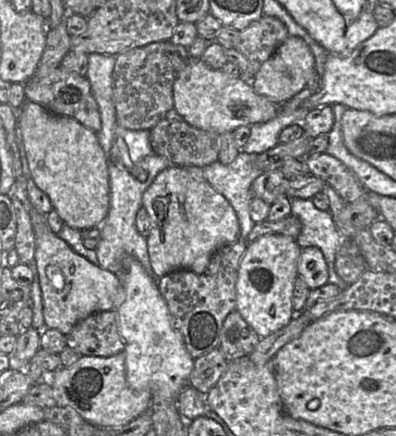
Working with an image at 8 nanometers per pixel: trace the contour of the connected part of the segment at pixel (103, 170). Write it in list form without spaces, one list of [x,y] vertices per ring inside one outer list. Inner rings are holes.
[[[25,101],[17,111],[17,127],[37,187],[47,194],[65,225],[78,230],[97,228],[110,207],[108,165],[97,133],[74,118],[49,112],[39,103]]]

